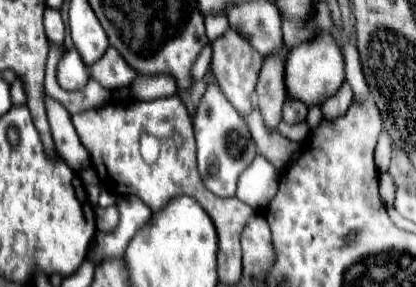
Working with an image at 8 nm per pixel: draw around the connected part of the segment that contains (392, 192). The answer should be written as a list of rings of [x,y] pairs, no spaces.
[[[382,172],[380,174],[380,196],[384,200],[386,206],[394,204],[394,196],[396,196],[396,182],[390,176],[390,172]]]

